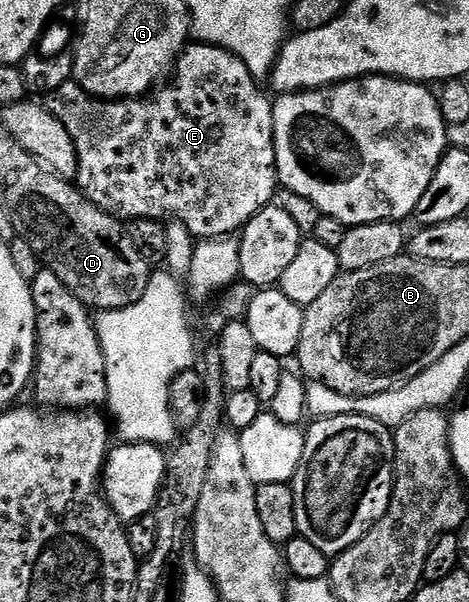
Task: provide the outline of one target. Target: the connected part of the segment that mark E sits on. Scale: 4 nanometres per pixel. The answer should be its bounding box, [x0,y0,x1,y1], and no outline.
[44,44,280,240]

